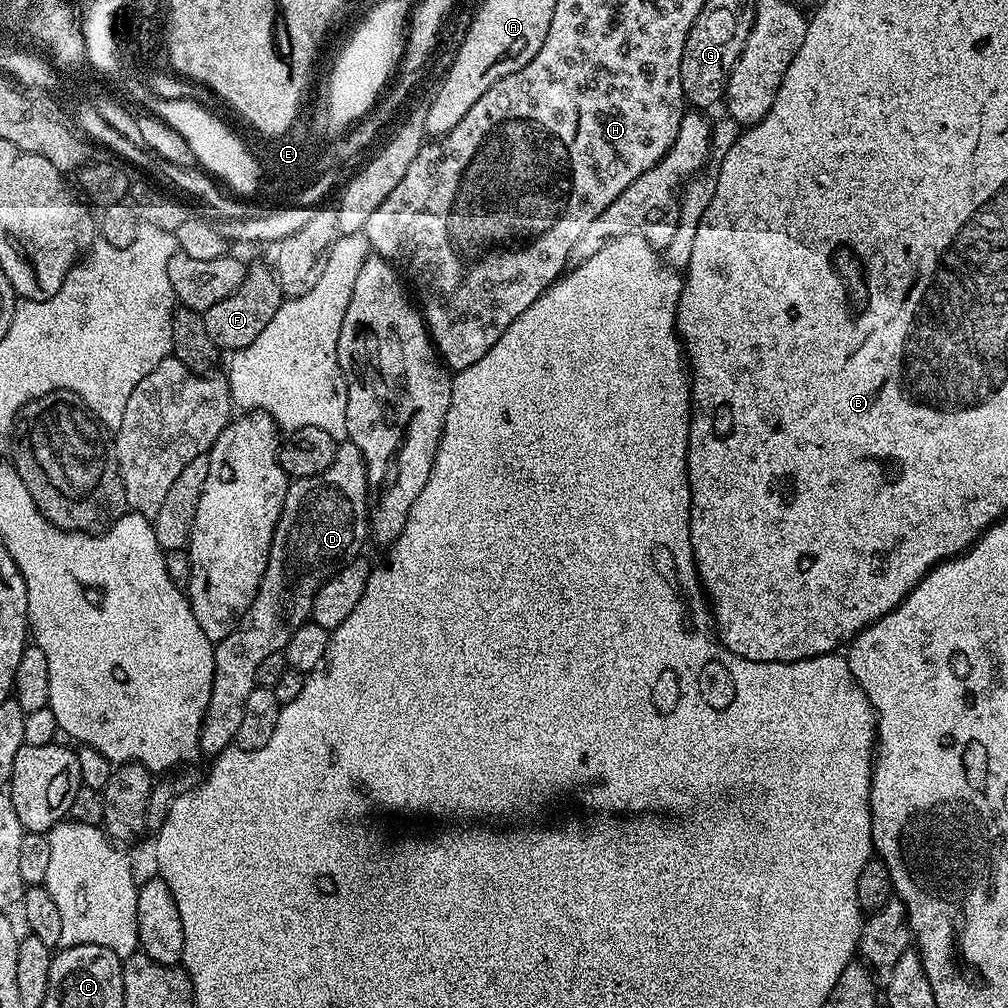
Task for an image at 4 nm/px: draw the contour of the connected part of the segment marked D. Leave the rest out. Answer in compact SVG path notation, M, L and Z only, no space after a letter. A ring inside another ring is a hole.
M350 442L336 445L334 462L322 474L302 476L293 479L288 485L288 493L282 506L280 520L276 523L276 533L268 555L268 565L256 597L252 603L250 621L230 633L225 640L215 645L214 686L210 690L210 702L204 715L204 725L200 728L200 750L206 757L215 758L226 751L235 741L242 713L246 711L246 698L257 688L258 666L269 654L283 652L284 647L294 638L294 630L309 623L314 606L316 591L328 581L342 566L357 559L364 548L364 539L370 536L370 489L368 468L358 446Z

